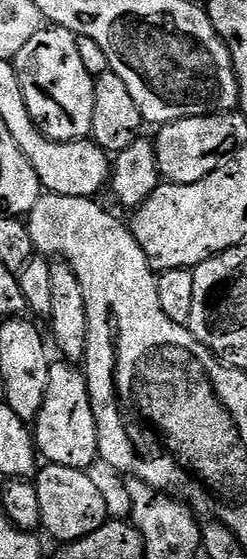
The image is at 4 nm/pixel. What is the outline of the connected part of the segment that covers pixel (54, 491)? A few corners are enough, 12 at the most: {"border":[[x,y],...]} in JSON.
{"border":[[44,464],[41,526],[79,541],[109,519],[90,472]]}

